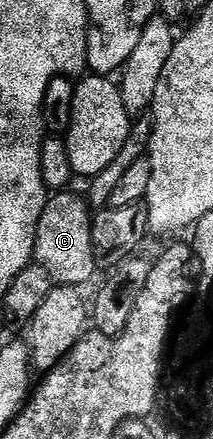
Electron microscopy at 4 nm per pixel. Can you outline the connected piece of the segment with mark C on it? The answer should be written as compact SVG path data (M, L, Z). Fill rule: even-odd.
M69 189L53 194L42 209L42 217L36 230L35 266L46 269L53 284L62 287L83 288L98 274L94 257L94 237L92 236L93 208L83 194L75 195Z

